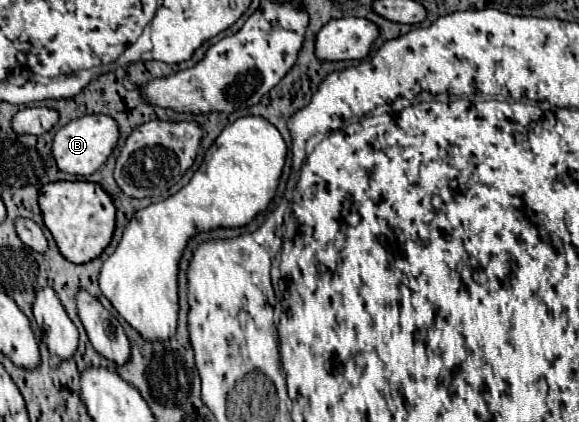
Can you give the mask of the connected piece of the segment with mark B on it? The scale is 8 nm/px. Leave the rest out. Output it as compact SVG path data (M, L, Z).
M85 115L79 119L69 121L65 127L61 127L53 137L53 159L57 167L63 173L77 175L77 177L89 177L93 175L113 153L113 147L119 139L117 123L107 115Z

